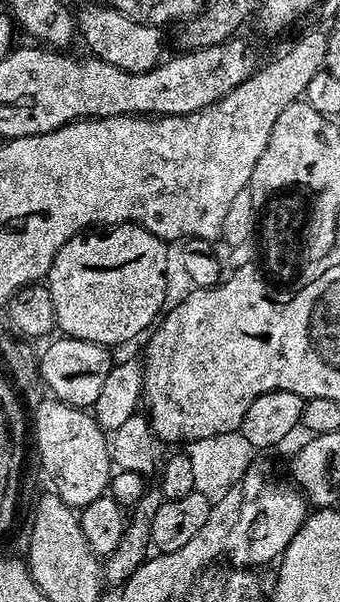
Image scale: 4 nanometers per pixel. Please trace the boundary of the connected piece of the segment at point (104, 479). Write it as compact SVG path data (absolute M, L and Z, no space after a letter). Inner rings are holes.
M51 396L44 397L33 414L30 430L36 433L36 454L52 481L51 489L73 508L83 508L102 497L109 489L108 477L114 473L114 465L109 439L93 415L87 409L67 406Z

